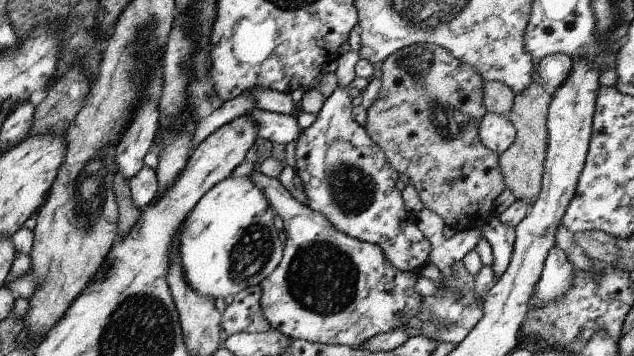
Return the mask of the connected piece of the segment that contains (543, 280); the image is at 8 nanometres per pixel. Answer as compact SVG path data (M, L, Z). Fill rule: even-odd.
M555 244L544 261L541 277L530 300L530 309L535 312L548 301L565 297L571 287L573 268L566 253Z

